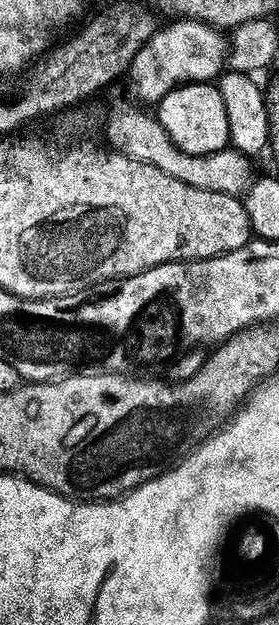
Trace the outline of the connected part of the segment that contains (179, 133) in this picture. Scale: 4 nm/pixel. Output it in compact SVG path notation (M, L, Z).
M213 83L187 84L185 87L179 87L174 92L168 93L162 102L157 105L156 117L176 147L188 155L215 155L231 147L228 110L224 106L221 87L215 86Z

